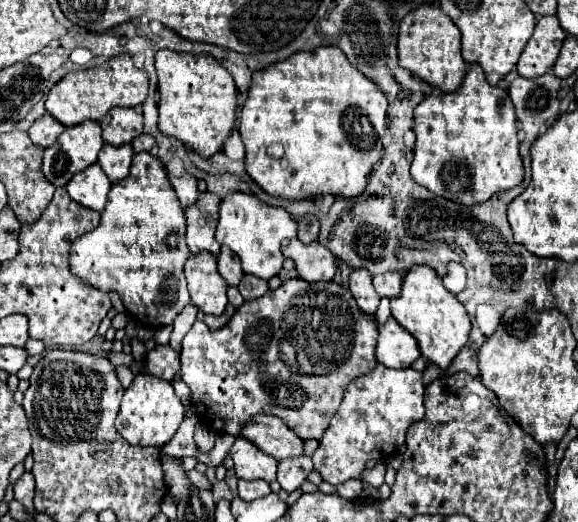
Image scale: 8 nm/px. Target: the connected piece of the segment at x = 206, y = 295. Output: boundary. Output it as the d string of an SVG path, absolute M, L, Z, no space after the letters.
M211 254L191 256L185 264L185 278L191 302L203 312L221 316L227 306L227 284L217 270L217 260Z

